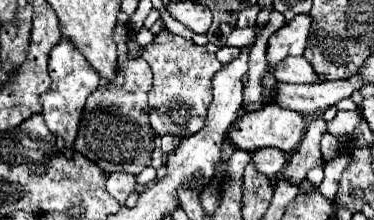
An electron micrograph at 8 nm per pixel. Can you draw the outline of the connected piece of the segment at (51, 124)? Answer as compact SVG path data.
M60 38L60 42L50 52L48 74L52 78L52 84L50 84L48 92L40 98L42 116L46 120L46 126L54 134L60 134L64 138L66 146L72 148L72 144L76 140L76 132L78 132L78 124L80 124L80 118L82 118L82 110L84 110L86 98L96 90L100 76L94 72L94 68L82 56L82 52L66 38Z

